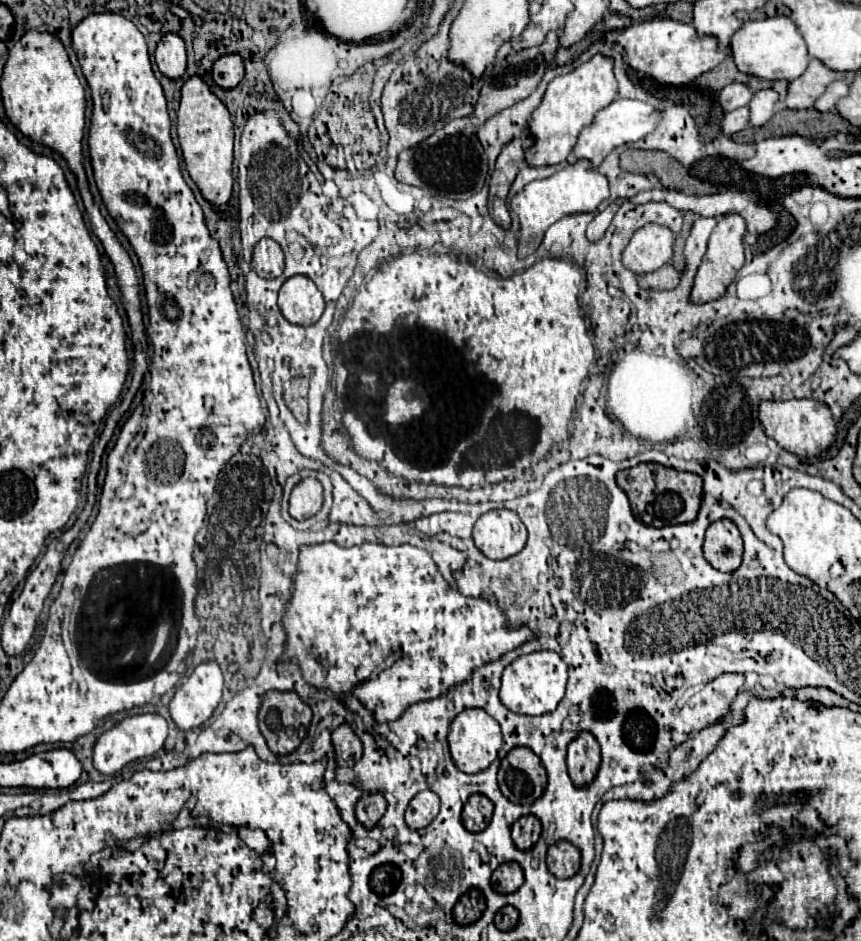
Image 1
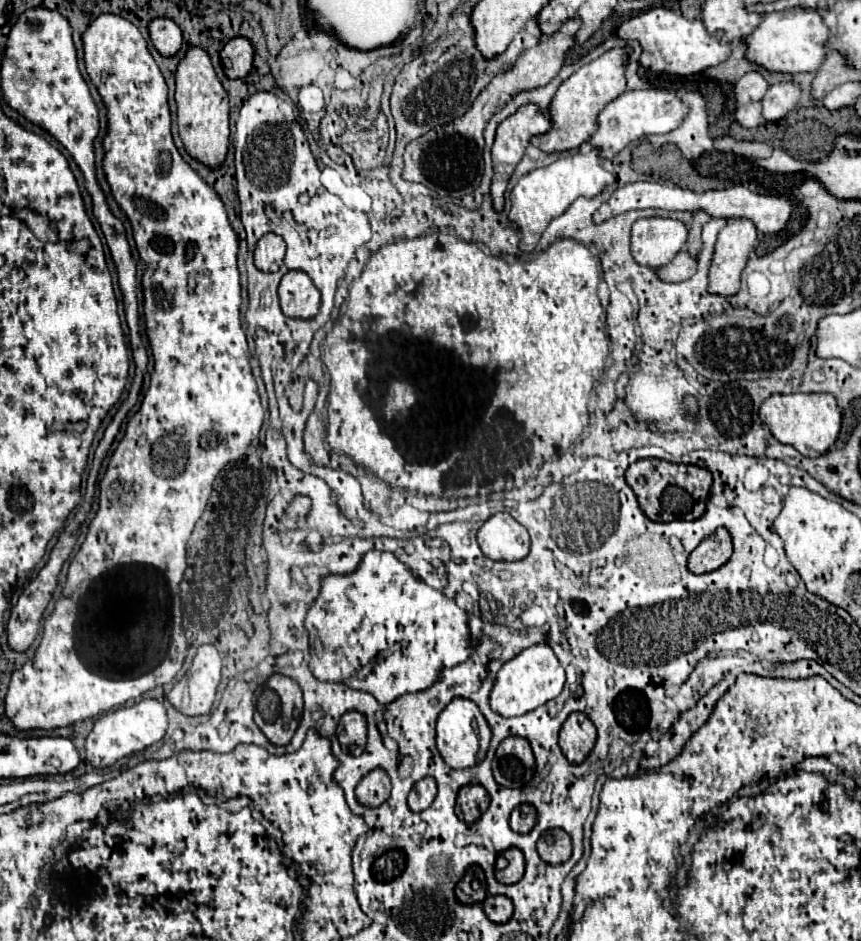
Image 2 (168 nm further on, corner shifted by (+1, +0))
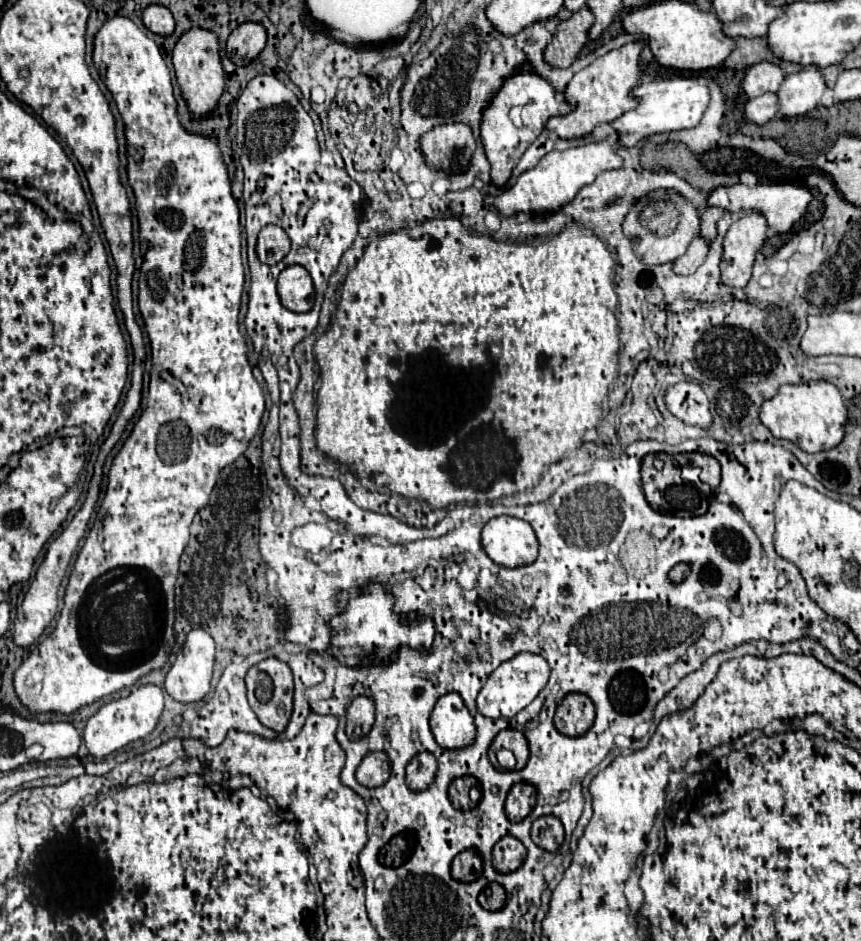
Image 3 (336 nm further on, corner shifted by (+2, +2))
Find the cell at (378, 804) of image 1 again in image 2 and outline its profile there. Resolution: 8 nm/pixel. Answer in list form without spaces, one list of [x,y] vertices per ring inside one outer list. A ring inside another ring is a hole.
[[[373,770],[367,776],[363,776],[363,780],[357,784],[355,796],[359,804],[367,808],[377,808],[389,798],[389,792],[391,792],[389,776],[383,770]]]

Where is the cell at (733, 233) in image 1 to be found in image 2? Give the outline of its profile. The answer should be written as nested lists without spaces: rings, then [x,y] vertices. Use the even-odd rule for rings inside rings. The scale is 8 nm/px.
[[[731,218],[719,232],[709,268],[709,294],[731,296],[739,290],[741,272],[757,240],[757,228],[747,218]]]

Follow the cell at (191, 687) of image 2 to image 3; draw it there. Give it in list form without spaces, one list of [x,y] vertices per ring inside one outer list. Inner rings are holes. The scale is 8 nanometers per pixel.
[[[190,630],[176,662],[166,674],[166,692],[178,702],[198,702],[210,692],[214,668],[214,640],[202,630]]]

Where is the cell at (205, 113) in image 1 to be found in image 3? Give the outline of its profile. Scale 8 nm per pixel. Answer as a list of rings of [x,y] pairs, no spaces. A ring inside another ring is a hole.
[[[190,28],[176,42],[176,46],[172,50],[172,62],[174,62],[178,84],[182,88],[182,94],[186,98],[192,114],[204,116],[204,114],[214,112],[218,98],[224,90],[224,70],[222,70],[222,64],[220,64],[218,36],[212,30]]]

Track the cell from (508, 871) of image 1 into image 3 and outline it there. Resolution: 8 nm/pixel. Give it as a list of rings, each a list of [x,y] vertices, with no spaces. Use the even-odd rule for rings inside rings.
[[[514,836],[500,838],[494,846],[494,852],[492,852],[492,864],[502,874],[518,870],[522,866],[524,858],[526,858],[526,848]]]

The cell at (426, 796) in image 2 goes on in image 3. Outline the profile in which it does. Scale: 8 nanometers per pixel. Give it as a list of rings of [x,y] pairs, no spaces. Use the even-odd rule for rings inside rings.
[[[418,752],[406,768],[406,784],[412,790],[426,790],[436,776],[438,762],[430,752]]]

